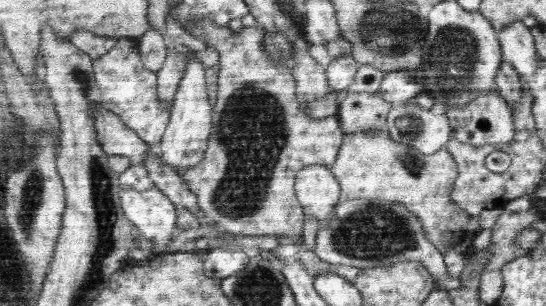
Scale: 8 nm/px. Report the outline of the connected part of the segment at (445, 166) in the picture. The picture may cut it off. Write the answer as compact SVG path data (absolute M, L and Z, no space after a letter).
M358 130L352 134L344 134L342 146L339 146L338 156L330 167L334 176L339 182L340 198L338 202L352 199L384 199L392 202L400 202L411 213L418 217L422 223L427 240L436 245L436 249L444 254L447 250L456 251L466 256L470 248L474 248L474 240L480 235L482 228L479 223L479 216L470 216L460 210L451 199L451 190L458 176L457 164L453 156L448 152L447 145L438 149L435 153L424 154L408 145L402 145L390 138L387 130Z

